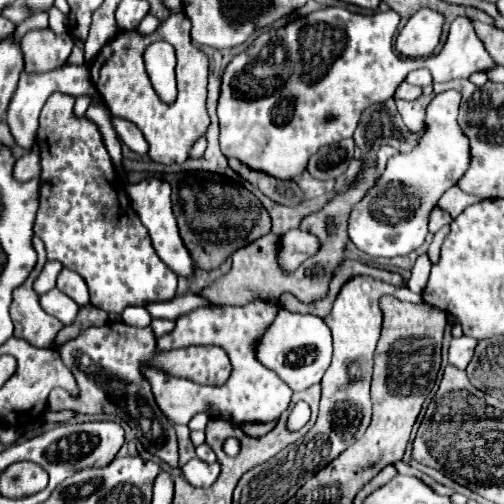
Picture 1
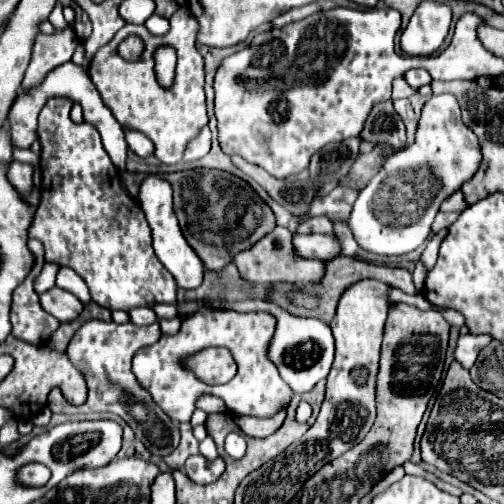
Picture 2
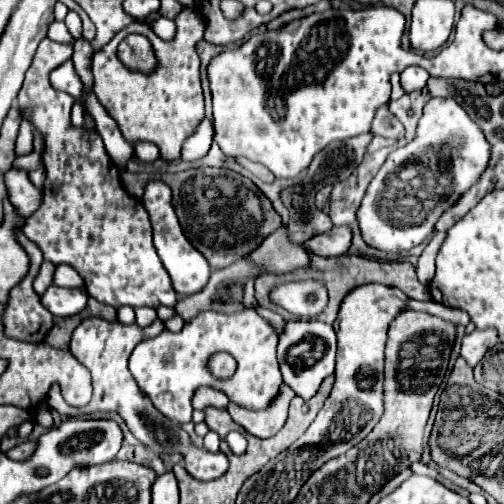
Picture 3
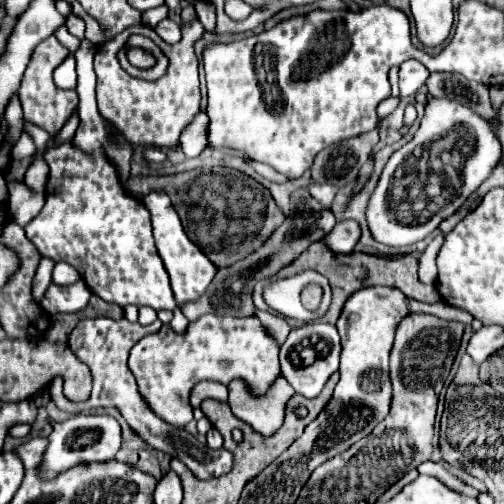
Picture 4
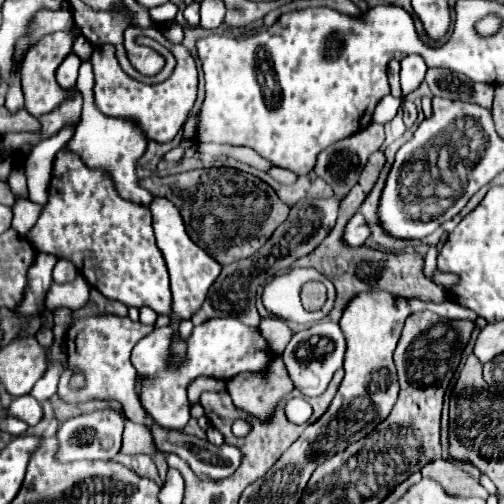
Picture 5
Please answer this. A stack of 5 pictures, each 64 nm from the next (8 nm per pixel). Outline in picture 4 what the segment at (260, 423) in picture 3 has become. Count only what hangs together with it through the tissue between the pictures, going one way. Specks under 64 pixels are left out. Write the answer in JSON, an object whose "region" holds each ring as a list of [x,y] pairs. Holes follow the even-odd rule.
{"region":[[[280,374],[276,378],[276,384],[272,384],[272,388],[264,396],[252,396],[244,380],[232,380],[232,384],[228,384],[228,392],[232,412],[238,418],[246,420],[262,436],[270,436],[282,426],[284,406],[294,394],[294,388]]]}

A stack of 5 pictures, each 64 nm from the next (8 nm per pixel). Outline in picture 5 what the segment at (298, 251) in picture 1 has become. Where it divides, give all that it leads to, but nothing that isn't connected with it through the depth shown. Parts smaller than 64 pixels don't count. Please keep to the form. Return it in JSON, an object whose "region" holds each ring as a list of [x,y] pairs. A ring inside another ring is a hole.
{"region":[[[358,212],[346,226],[346,232],[344,232],[344,240],[350,244],[350,246],[362,246],[366,240],[370,238],[370,228],[364,220],[364,216]]]}

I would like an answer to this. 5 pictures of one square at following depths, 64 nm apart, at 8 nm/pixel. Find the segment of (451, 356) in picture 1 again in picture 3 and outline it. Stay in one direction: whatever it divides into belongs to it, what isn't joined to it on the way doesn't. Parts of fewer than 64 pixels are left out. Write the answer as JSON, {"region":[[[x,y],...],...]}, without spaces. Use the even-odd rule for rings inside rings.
{"region":[[[486,328],[486,330],[474,330],[472,334],[466,334],[464,336],[464,342],[462,342],[462,358],[466,358],[466,362],[470,366],[476,366],[484,354],[494,348],[496,344],[500,344],[500,338],[498,338],[498,332],[494,328]]]}

